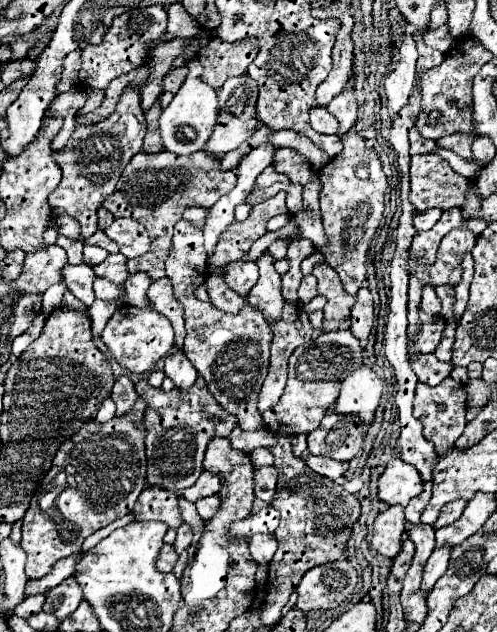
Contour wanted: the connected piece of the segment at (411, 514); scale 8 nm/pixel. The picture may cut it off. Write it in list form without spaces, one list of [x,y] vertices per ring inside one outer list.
[[[426,482],[426,484],[424,484],[424,490],[422,490],[416,498],[412,498],[410,504],[406,506],[406,520],[408,520],[408,522],[420,524],[420,516],[422,516],[424,508],[428,506],[430,496],[432,496],[432,484]]]

